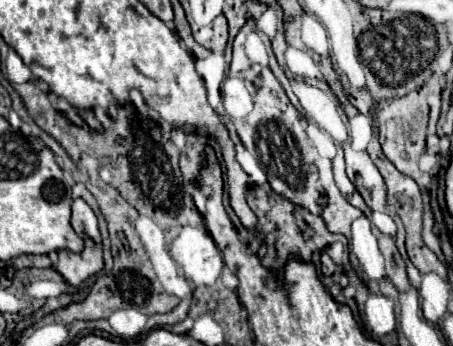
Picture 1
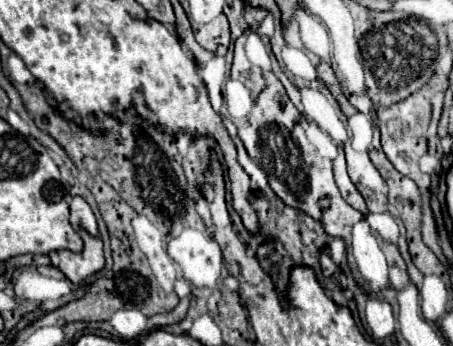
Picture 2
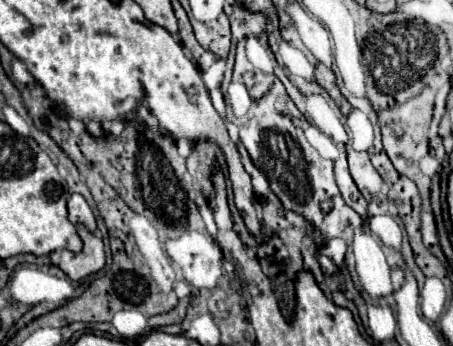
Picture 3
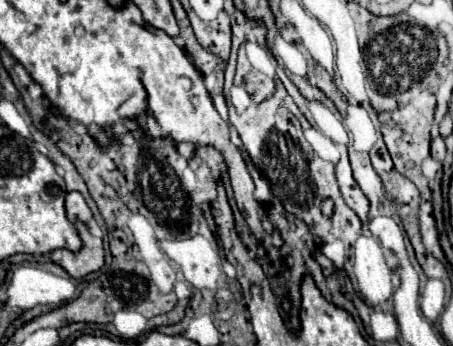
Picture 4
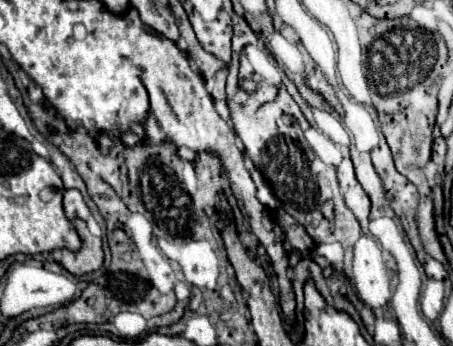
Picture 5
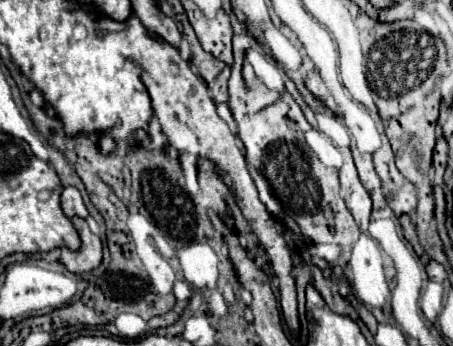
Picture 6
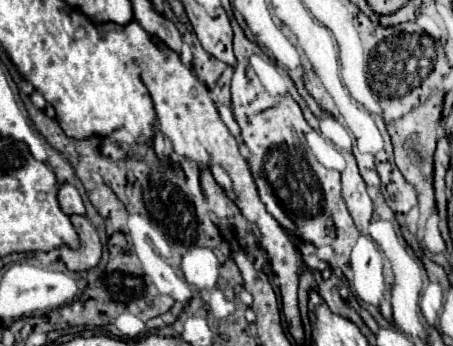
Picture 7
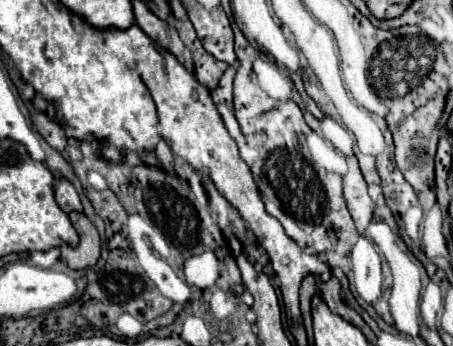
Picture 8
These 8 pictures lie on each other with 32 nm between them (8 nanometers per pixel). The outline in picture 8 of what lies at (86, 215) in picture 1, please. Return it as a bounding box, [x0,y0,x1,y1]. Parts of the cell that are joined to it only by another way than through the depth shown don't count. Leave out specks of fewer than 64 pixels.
[54,178,82,212]

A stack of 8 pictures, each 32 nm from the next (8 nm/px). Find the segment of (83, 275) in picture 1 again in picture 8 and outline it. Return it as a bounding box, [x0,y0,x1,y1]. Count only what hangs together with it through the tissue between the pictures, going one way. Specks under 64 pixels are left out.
[60,212,100,270]

